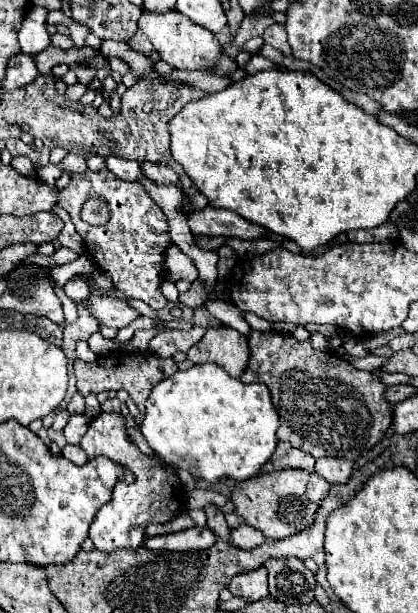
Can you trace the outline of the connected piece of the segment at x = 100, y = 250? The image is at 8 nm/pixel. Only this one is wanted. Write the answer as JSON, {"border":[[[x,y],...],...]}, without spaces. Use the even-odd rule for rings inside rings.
{"border":[[[102,169],[98,173],[74,173],[70,185],[60,191],[58,205],[70,213],[76,231],[86,243],[86,253],[102,271],[112,277],[118,291],[124,291],[128,297],[142,299],[156,311],[168,305],[166,297],[160,291],[160,285],[164,281],[166,251],[172,245],[168,233],[168,219],[138,179],[122,181],[116,179],[116,175],[112,175],[108,169]],[[94,195],[104,199],[110,207],[110,221],[104,225],[88,225],[80,219],[82,205]]]}

